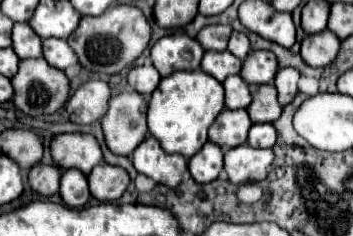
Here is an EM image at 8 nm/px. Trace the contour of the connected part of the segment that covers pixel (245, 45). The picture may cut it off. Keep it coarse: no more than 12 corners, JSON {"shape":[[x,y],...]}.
{"shape":[[234,31],[228,51],[240,61],[250,53],[246,33]]}

